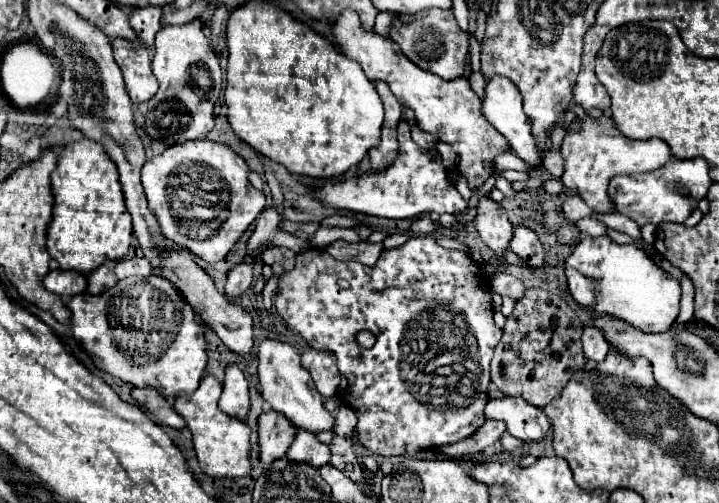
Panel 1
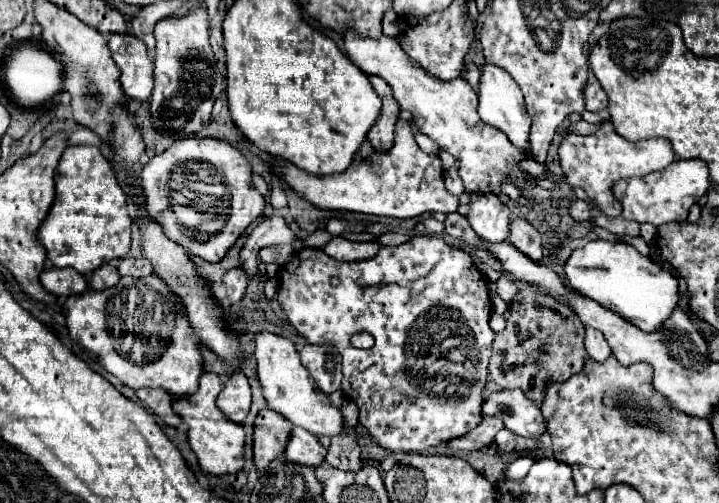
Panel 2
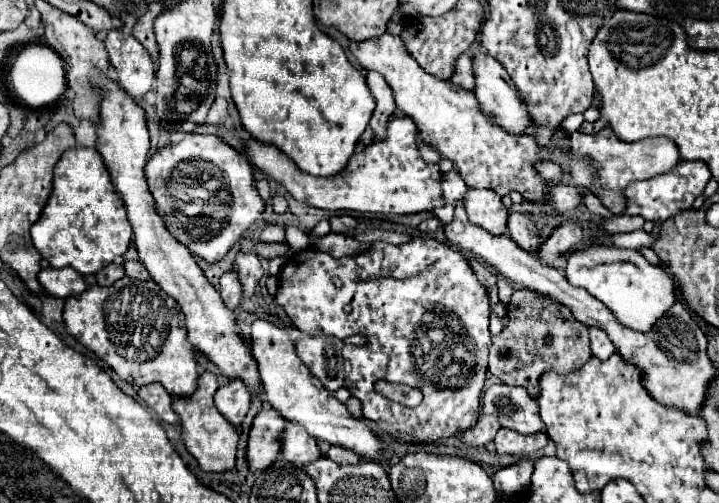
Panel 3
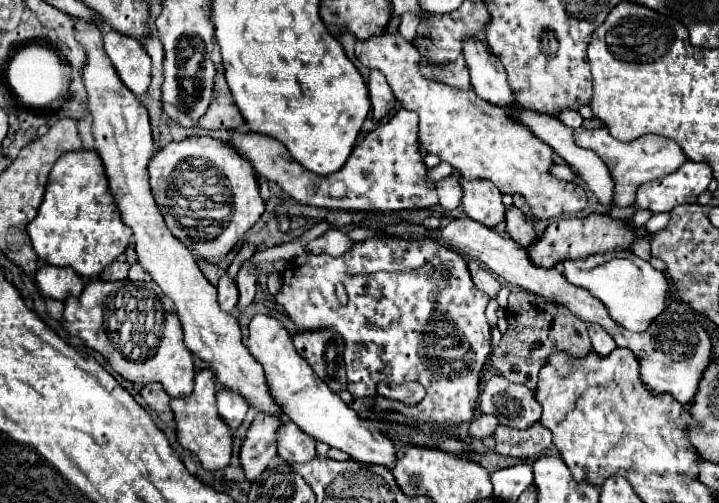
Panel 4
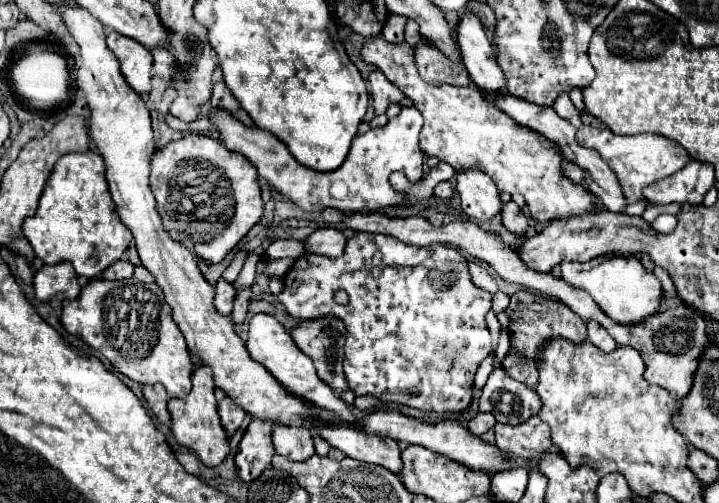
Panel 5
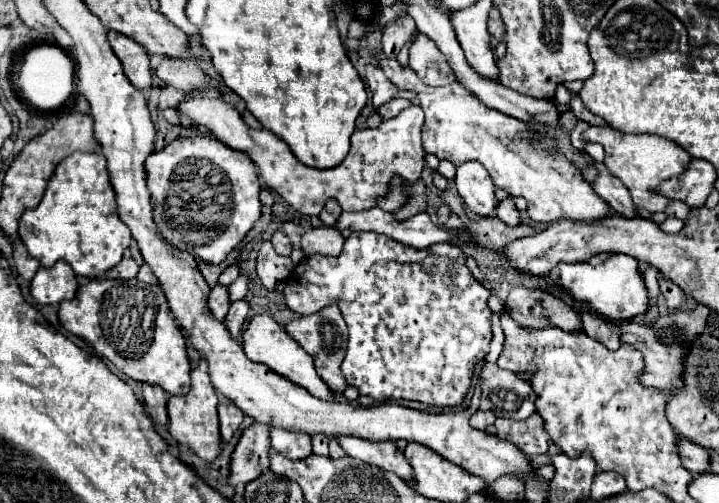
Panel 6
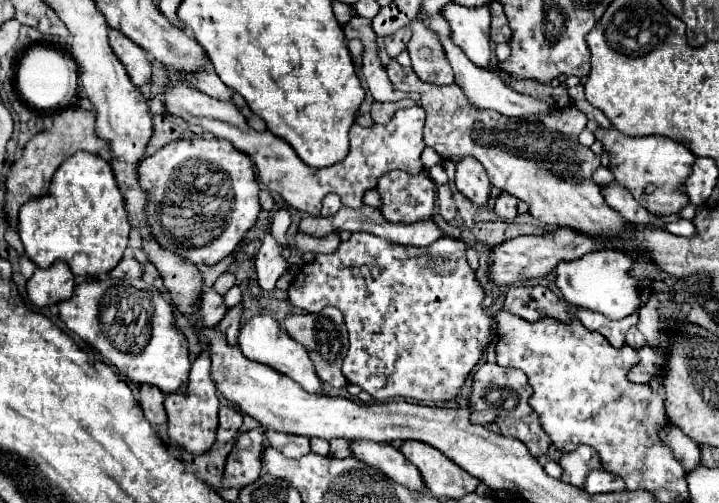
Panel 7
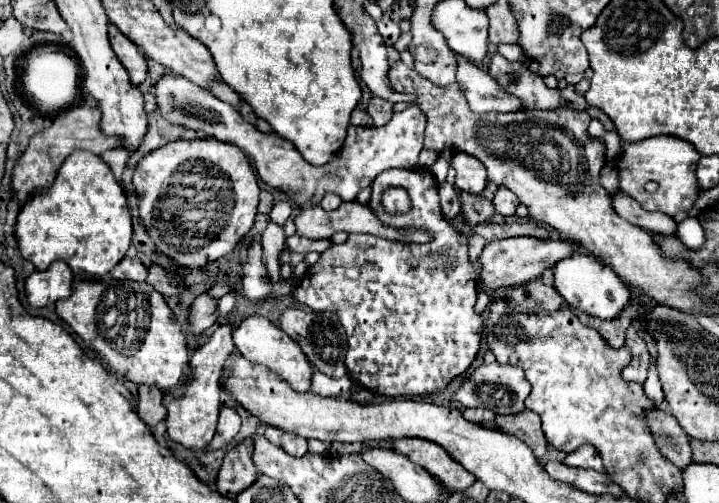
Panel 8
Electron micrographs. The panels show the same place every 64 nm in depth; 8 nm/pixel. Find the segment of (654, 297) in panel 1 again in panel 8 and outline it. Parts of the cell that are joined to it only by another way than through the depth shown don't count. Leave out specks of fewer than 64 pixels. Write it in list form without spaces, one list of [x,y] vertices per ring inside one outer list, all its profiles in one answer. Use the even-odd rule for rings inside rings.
[[[572,254],[556,262],[554,288],[560,292],[560,296],[566,300],[566,304],[572,310],[586,312],[602,320],[616,318],[624,310],[626,302],[630,300],[628,286],[618,280],[612,268],[606,268],[606,264],[600,264],[594,256],[586,256],[586,254]]]

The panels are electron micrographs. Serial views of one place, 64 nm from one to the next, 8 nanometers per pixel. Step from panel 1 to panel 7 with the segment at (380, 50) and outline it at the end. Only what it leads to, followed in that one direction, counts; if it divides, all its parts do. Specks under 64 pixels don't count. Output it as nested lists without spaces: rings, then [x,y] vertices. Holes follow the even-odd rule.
[[[396,60],[388,66],[388,76],[392,84],[402,92],[418,92],[420,104],[426,110],[426,126],[424,126],[424,142],[434,148],[444,160],[460,160],[464,156],[474,156],[482,162],[488,172],[492,186],[516,196],[526,202],[532,218],[542,224],[550,224],[554,228],[572,228],[582,232],[594,240],[620,240],[622,234],[630,232],[630,224],[624,222],[604,200],[602,188],[592,182],[594,170],[600,166],[600,156],[592,152],[592,148],[582,146],[578,142],[580,132],[586,128],[586,116],[578,108],[560,108],[552,110],[546,116],[530,116],[530,118],[510,118],[494,110],[476,110],[468,104],[462,88],[458,84],[436,86],[422,82],[412,68],[402,68]]]

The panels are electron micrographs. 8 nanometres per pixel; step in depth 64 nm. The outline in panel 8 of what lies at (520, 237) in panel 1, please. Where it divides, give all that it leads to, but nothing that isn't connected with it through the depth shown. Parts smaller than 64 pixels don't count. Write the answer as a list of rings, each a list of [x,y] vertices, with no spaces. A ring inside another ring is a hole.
[[[498,186],[496,194],[494,194],[494,206],[496,206],[498,214],[512,216],[516,212],[518,204],[520,204],[520,200],[518,200],[518,196],[514,196],[512,190],[508,190],[504,186]]]

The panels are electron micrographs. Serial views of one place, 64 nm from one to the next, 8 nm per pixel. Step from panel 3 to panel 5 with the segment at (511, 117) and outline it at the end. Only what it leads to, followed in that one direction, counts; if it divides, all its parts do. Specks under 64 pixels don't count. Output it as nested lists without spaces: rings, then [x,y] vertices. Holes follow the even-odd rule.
[[[474,10],[462,14],[456,32],[458,32],[460,52],[462,52],[462,62],[472,82],[482,92],[504,90],[504,74],[496,62],[494,46],[486,36],[480,16]]]

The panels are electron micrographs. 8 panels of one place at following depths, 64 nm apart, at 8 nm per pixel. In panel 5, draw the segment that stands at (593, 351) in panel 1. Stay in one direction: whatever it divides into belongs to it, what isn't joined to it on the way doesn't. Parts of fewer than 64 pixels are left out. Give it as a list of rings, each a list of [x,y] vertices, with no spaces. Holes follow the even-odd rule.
[[[588,320],[586,326],[588,326],[588,340],[590,340],[592,344],[596,344],[598,348],[602,348],[604,352],[614,352],[614,350],[618,348],[616,340],[606,332],[604,326],[600,326],[600,324],[594,322],[594,320]]]

